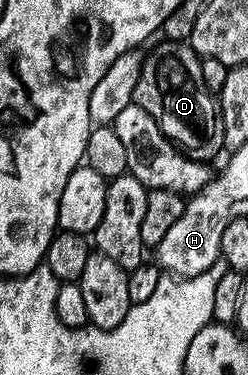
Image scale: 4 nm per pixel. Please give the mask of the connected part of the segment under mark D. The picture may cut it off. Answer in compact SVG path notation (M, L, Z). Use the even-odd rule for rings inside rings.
M163 40L161 44L150 54L145 54L134 88L133 104L150 112L158 121L163 135L186 156L213 162L213 157L224 149L224 123L215 94L204 83L202 58L186 41Z

